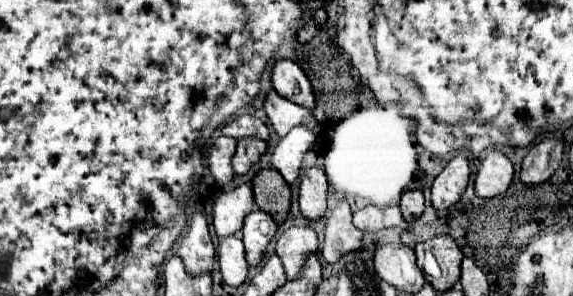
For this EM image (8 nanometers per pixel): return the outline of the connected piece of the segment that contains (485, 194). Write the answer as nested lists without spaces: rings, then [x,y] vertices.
[[[491,151],[477,173],[475,193],[483,199],[497,197],[507,191],[513,179],[513,163],[499,151]]]

